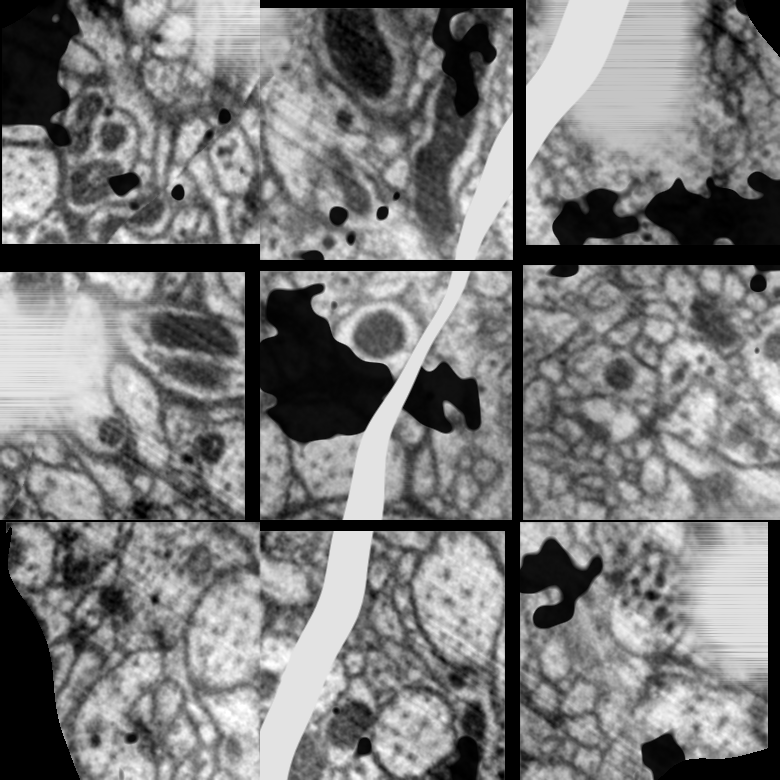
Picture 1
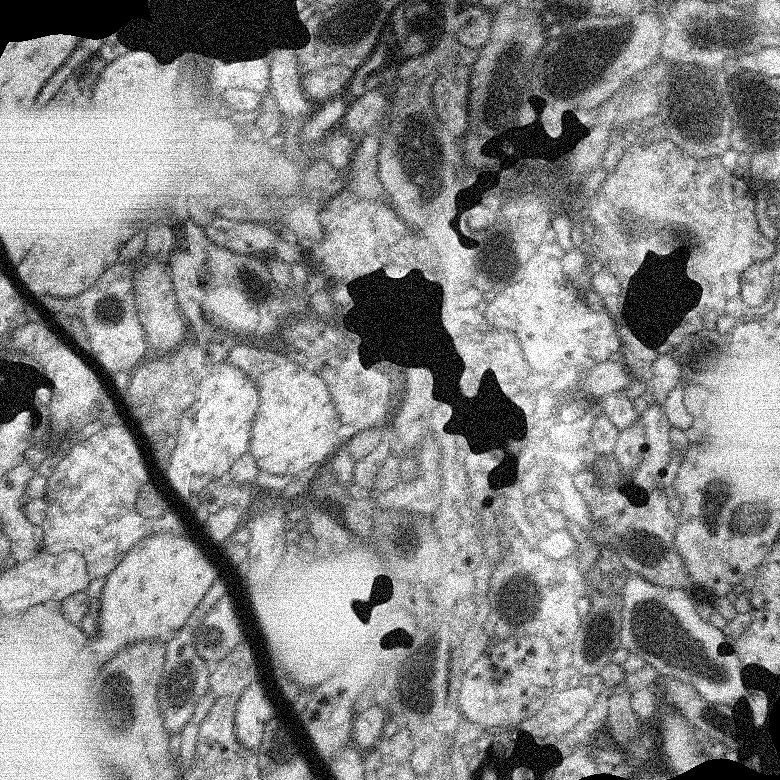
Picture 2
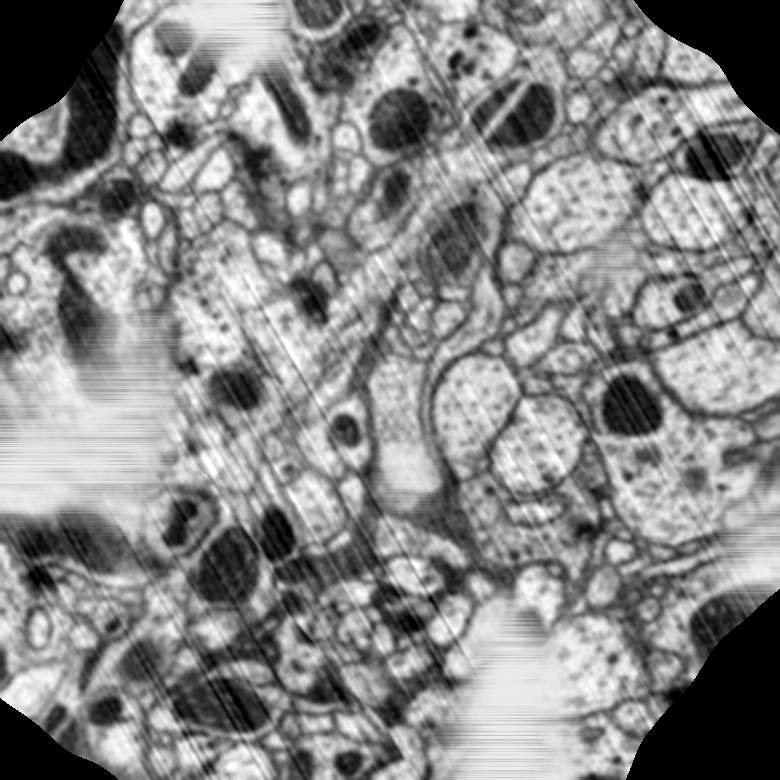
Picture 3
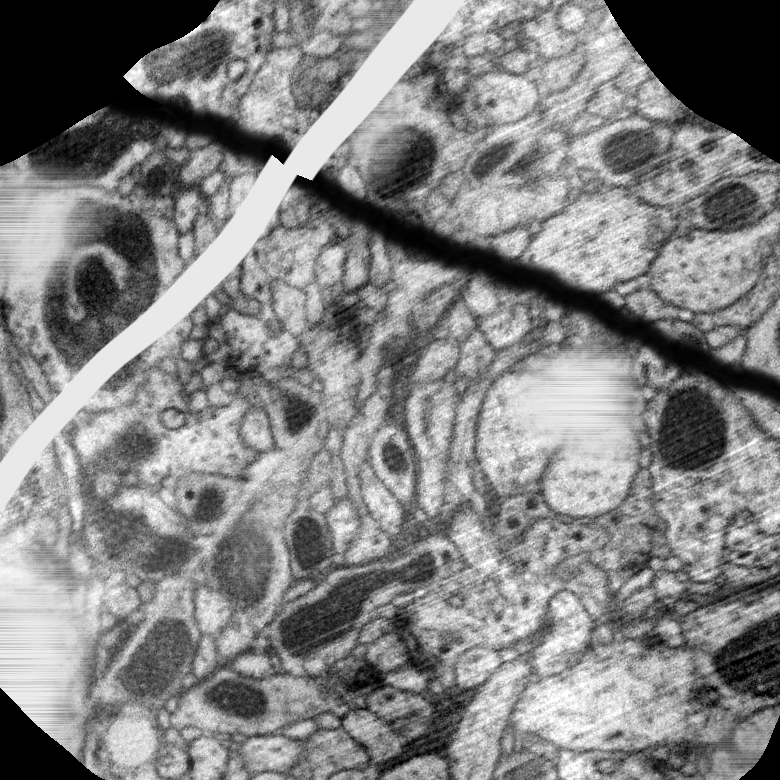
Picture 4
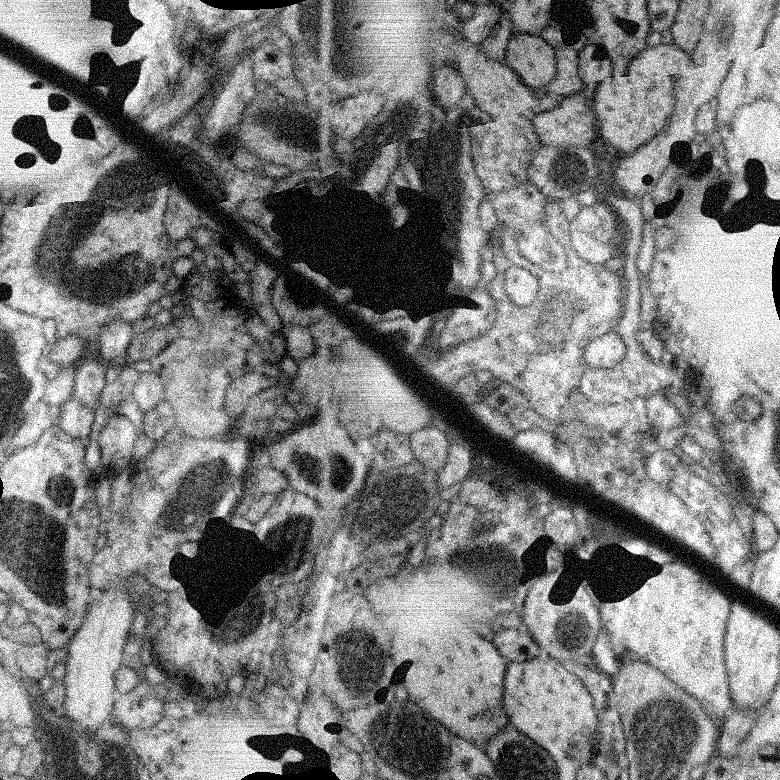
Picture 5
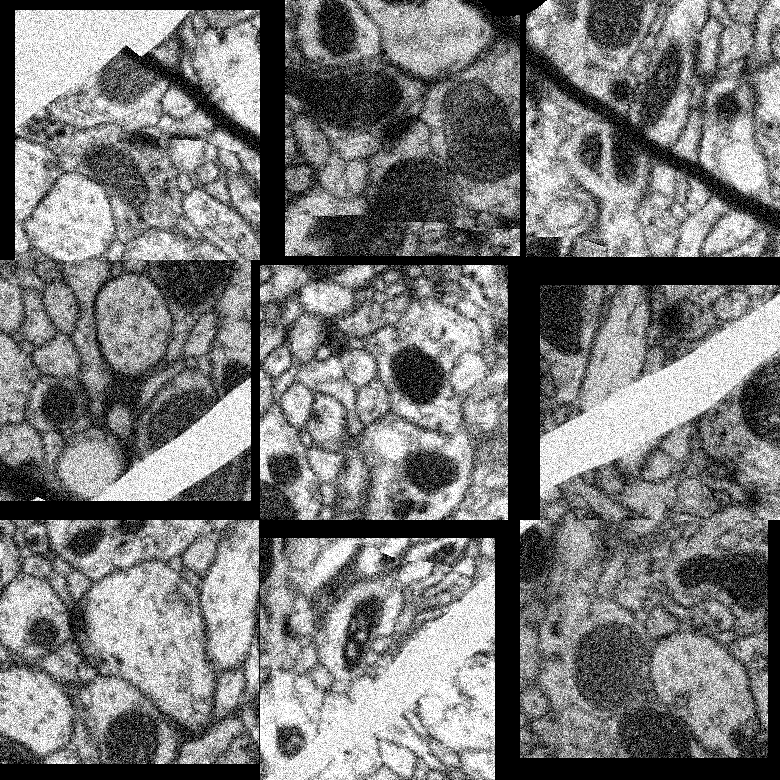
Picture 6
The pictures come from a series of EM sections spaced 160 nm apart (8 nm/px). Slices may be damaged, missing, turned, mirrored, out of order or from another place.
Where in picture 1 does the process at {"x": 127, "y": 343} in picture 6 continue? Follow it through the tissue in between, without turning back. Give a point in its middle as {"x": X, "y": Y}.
{"x": 19, "y": 184}

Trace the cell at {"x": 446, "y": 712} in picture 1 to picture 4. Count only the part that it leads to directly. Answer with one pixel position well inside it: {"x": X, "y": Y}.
{"x": 705, "y": 270}

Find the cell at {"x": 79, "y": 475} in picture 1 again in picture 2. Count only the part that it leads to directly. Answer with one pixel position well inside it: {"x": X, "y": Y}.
{"x": 76, "y": 396}

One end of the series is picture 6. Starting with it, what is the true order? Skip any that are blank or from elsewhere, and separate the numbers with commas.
6, 5, 4, 3, 2, 1

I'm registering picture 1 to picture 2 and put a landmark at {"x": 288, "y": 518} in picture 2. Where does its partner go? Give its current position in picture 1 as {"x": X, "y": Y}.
{"x": 383, "y": 546}

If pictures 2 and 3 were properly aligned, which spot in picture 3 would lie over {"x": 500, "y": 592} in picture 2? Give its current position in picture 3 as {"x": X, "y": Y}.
{"x": 417, "y": 134}

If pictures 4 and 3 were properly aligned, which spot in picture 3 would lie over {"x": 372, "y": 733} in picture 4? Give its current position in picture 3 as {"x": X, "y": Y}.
{"x": 372, "y": 738}

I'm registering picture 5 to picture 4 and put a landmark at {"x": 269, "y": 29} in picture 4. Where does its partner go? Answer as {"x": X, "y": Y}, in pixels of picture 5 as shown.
{"x": 76, "y": 611}

